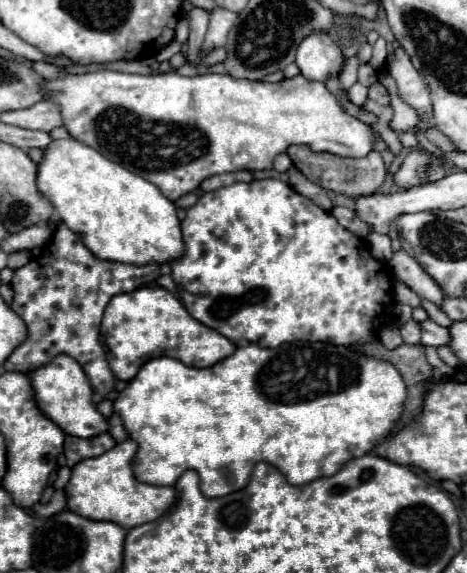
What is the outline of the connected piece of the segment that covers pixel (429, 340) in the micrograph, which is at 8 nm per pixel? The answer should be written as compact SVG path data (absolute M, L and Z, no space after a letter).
M429 319L429 321L423 321L421 327L423 327L423 335L421 335L421 343L423 343L423 345L441 347L441 345L449 345L449 343L451 343L451 333L449 333L449 329L433 323L431 319Z

